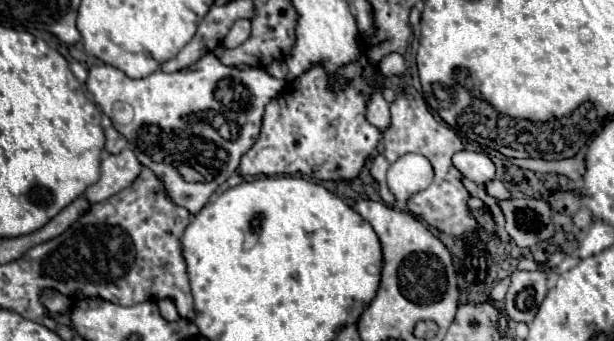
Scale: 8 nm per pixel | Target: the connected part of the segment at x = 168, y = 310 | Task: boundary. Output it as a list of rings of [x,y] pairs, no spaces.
[[[162,299],[158,301],[158,307],[160,307],[160,315],[166,319],[166,321],[178,321],[180,315],[176,311],[176,305],[172,299]]]

